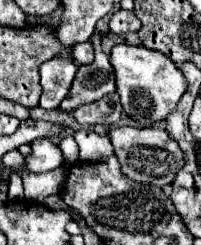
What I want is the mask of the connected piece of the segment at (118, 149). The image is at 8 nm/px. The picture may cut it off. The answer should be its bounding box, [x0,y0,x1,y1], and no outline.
[109,126,185,186]

